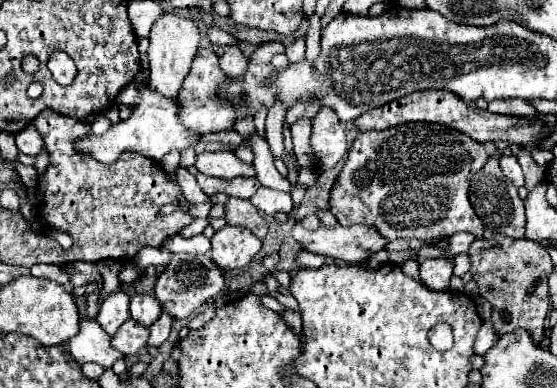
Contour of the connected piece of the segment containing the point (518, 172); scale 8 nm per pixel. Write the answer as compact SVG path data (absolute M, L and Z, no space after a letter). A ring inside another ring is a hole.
M502 156L500 158L500 168L504 172L504 176L517 188L525 185L525 178L522 168L518 166L518 160L514 156Z

